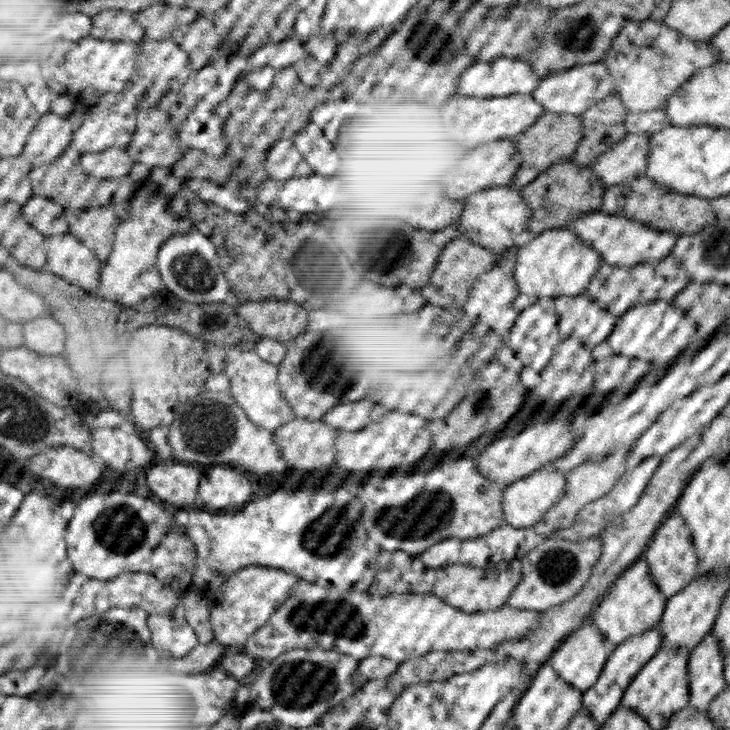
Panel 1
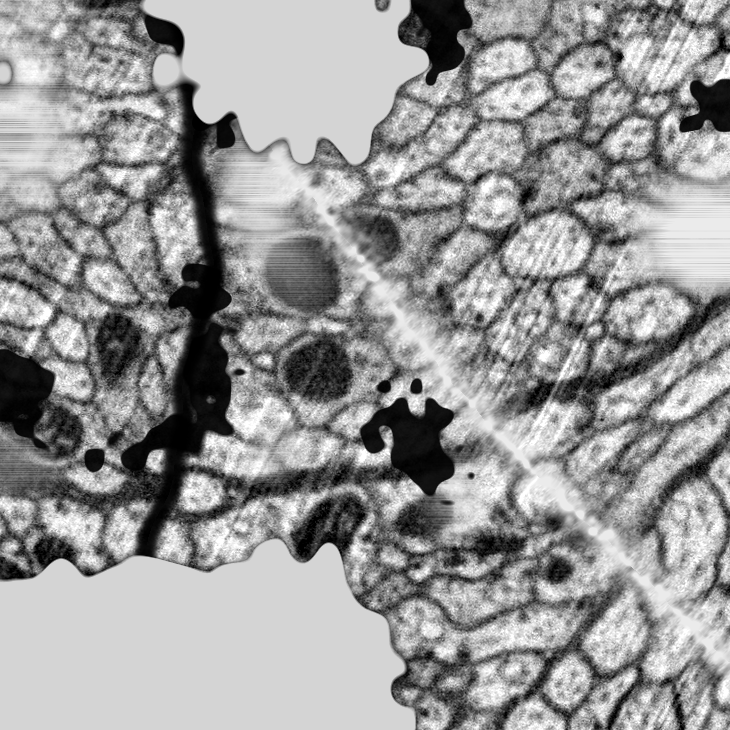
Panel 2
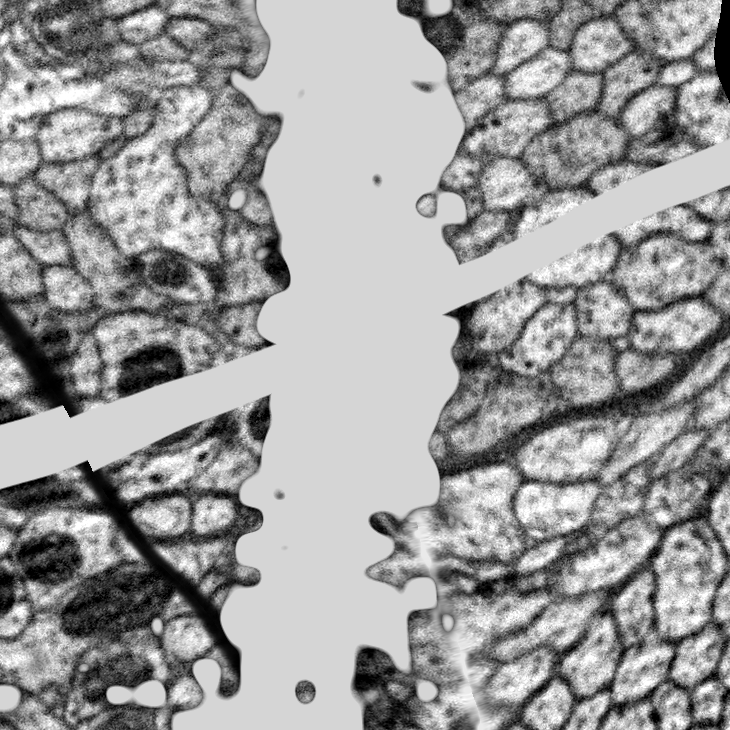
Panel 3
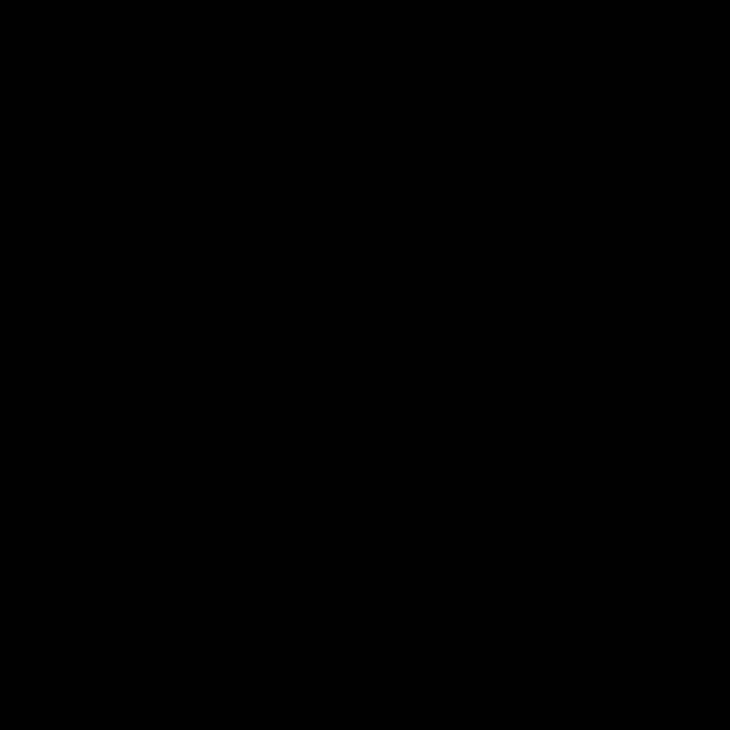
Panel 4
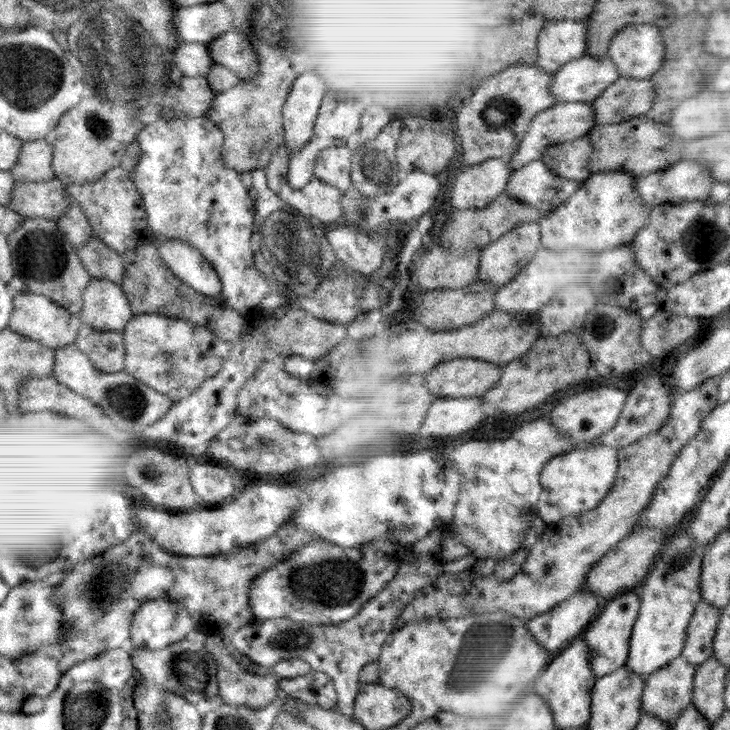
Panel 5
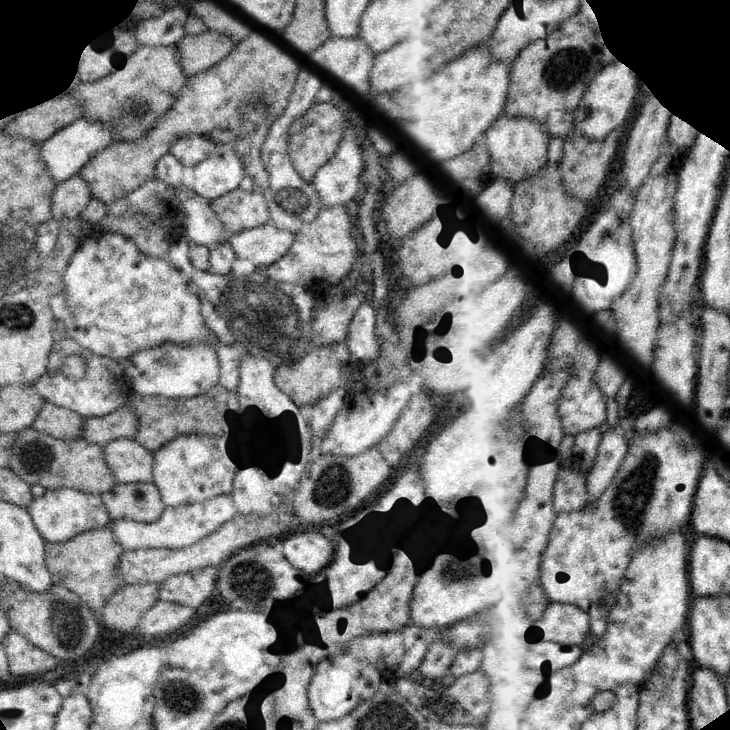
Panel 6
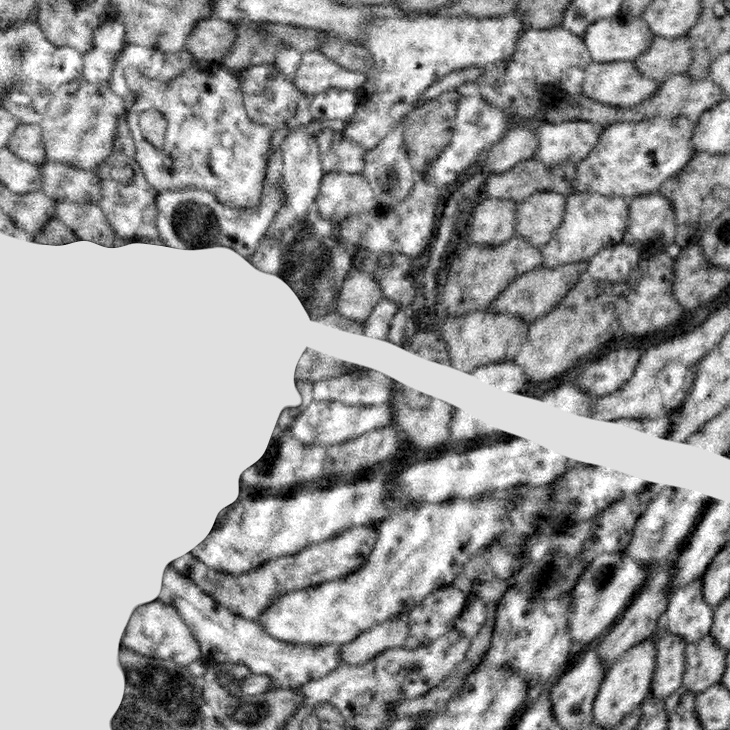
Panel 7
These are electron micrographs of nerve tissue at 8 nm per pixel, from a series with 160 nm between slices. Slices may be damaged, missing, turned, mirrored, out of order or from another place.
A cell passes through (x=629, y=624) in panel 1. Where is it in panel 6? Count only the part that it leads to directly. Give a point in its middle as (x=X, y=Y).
(x=720, y=510)

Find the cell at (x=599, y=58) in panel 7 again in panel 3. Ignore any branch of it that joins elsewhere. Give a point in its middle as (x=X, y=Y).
(x=534, y=80)

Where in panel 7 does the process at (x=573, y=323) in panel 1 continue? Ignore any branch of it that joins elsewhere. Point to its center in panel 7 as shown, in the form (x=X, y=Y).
(x=651, y=227)

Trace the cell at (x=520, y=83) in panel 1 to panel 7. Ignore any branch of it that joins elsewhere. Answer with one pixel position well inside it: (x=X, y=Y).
(x=601, y=1)

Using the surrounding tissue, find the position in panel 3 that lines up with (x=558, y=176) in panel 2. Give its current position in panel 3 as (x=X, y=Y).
(x=561, y=161)

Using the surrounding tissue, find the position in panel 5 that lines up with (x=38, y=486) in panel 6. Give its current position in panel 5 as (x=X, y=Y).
(x=26, y=280)

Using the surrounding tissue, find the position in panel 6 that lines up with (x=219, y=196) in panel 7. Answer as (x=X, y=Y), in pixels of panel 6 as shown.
(x=163, y=321)

